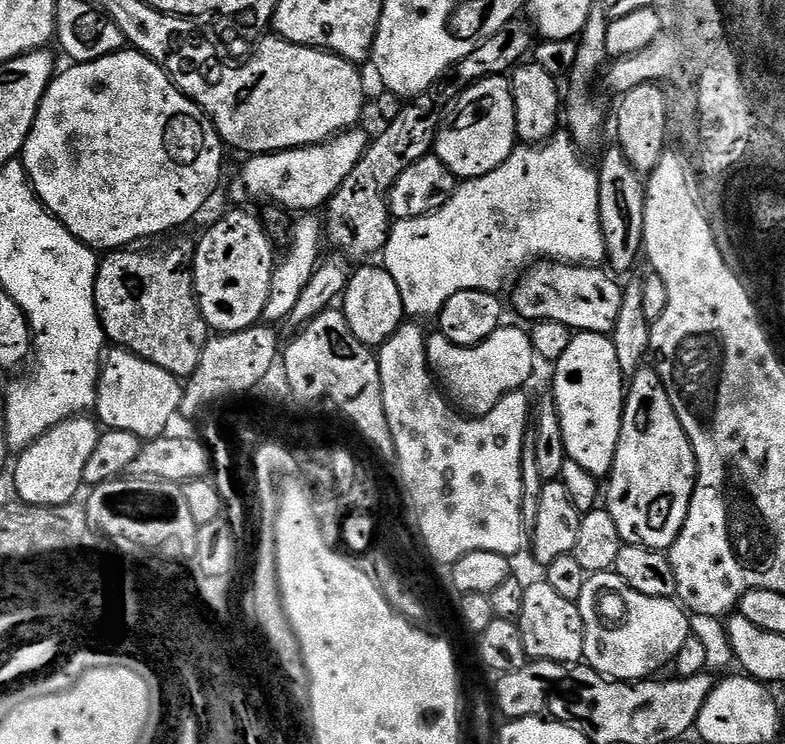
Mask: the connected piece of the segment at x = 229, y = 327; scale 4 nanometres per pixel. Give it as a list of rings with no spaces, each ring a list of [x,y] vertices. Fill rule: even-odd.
[[[228,212],[204,237],[201,238],[200,244],[195,245],[194,255],[192,258],[192,282],[196,286],[196,300],[200,304],[200,313],[204,321],[208,323],[209,329],[213,333],[223,334],[225,332],[237,332],[238,330],[246,330],[253,324],[261,323],[264,311],[266,310],[266,298],[270,298],[270,282],[272,281],[272,270],[274,267],[274,259],[272,260],[272,247],[274,241],[264,228],[264,221],[259,215],[251,216],[248,212]]]

